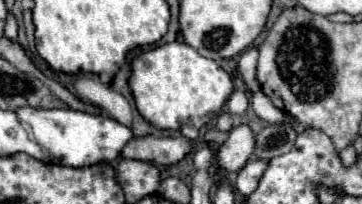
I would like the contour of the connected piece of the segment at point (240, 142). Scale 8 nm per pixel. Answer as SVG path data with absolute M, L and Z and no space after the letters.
M240 124L230 130L228 140L218 148L218 166L226 172L238 172L254 154L256 134L248 124Z

